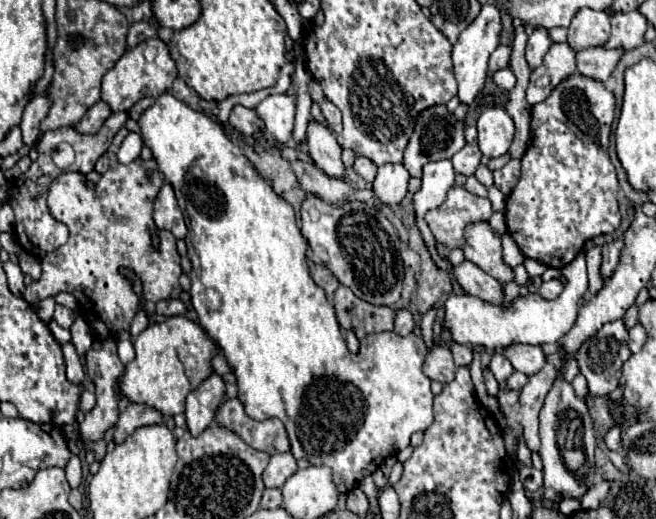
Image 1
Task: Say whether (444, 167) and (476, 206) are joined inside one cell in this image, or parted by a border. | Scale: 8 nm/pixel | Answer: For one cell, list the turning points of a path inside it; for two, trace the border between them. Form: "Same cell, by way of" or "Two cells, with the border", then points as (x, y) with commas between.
Two cells, with the border (439, 247), (433, 233), (431, 233), (431, 229), (429, 229), (429, 225), (425, 223), (425, 215), (427, 211), (442, 205), (448, 190), (456, 184)

